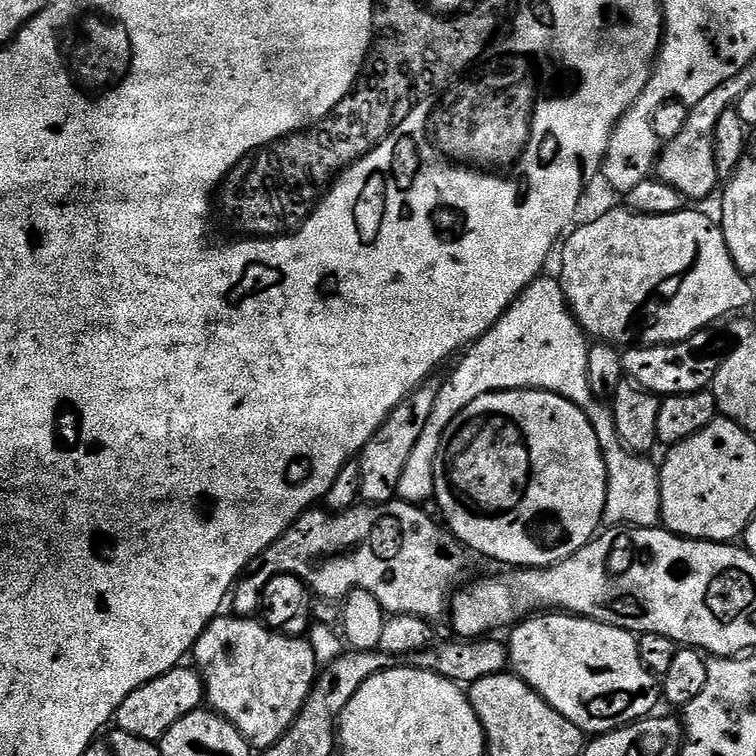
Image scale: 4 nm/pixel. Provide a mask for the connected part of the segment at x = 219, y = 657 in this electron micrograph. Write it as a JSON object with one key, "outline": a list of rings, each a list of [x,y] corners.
{"outline":[[[221,614],[210,621],[204,633],[196,640],[195,656],[195,667],[204,677],[207,707],[229,720],[242,734],[242,738],[246,738],[246,742],[256,750],[274,746],[274,742],[283,738],[307,702],[318,675],[314,650],[308,638],[273,632],[259,619],[235,614]]]}

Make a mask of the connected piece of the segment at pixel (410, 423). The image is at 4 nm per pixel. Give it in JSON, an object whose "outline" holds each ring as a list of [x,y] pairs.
{"outline":[[[429,382],[423,388],[416,389],[403,404],[399,404],[392,412],[392,417],[384,423],[376,436],[366,442],[364,449],[358,453],[358,463],[362,470],[362,486],[360,499],[365,505],[390,504],[397,499],[398,482],[402,482],[402,470],[406,470],[406,462],[418,438],[422,438],[422,430],[426,430],[426,422],[430,422],[430,413],[434,411],[434,402],[438,391],[435,383]]]}

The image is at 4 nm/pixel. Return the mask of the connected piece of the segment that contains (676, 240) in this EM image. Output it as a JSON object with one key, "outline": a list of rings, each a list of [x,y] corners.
{"outline":[[[624,206],[612,208],[581,228],[573,227],[559,252],[558,279],[568,307],[585,333],[600,342],[617,346],[677,344],[711,329],[715,320],[731,317],[736,314],[731,312],[752,300],[751,283],[734,266],[724,231],[713,217],[711,220],[700,212],[641,216]]]}

